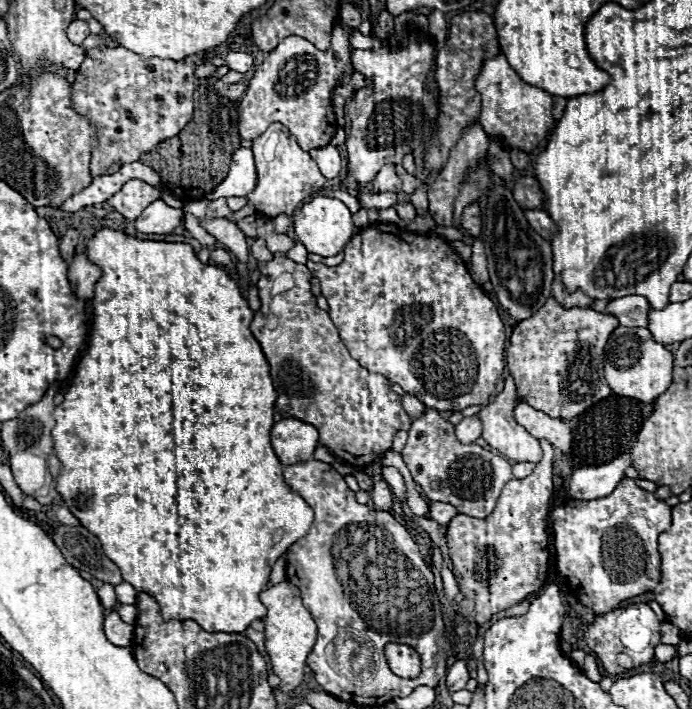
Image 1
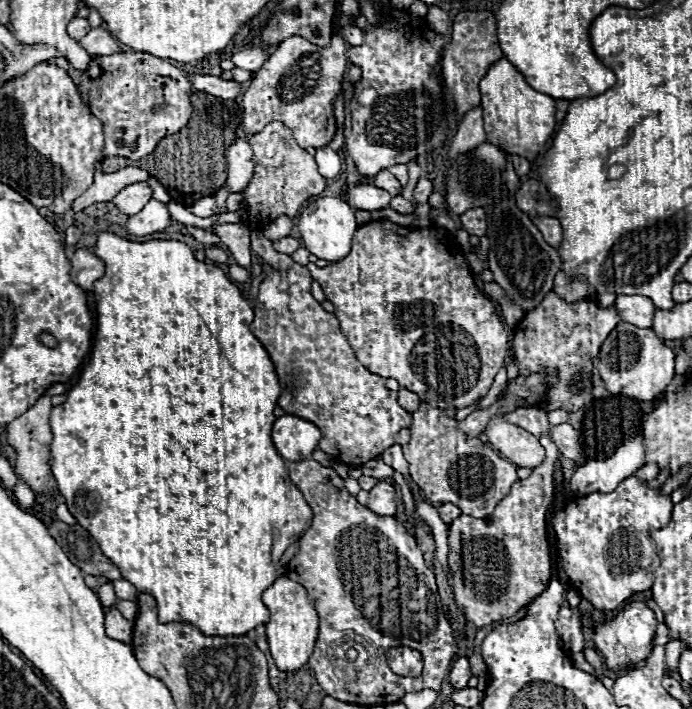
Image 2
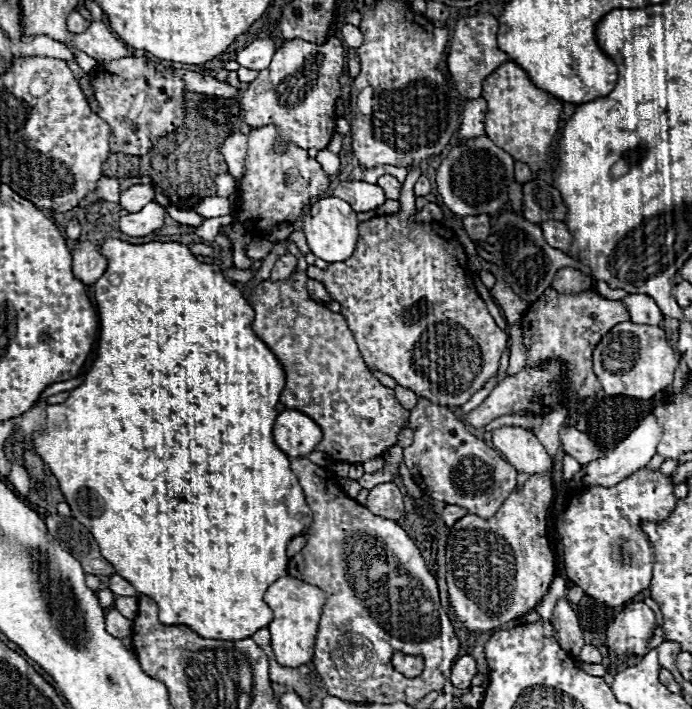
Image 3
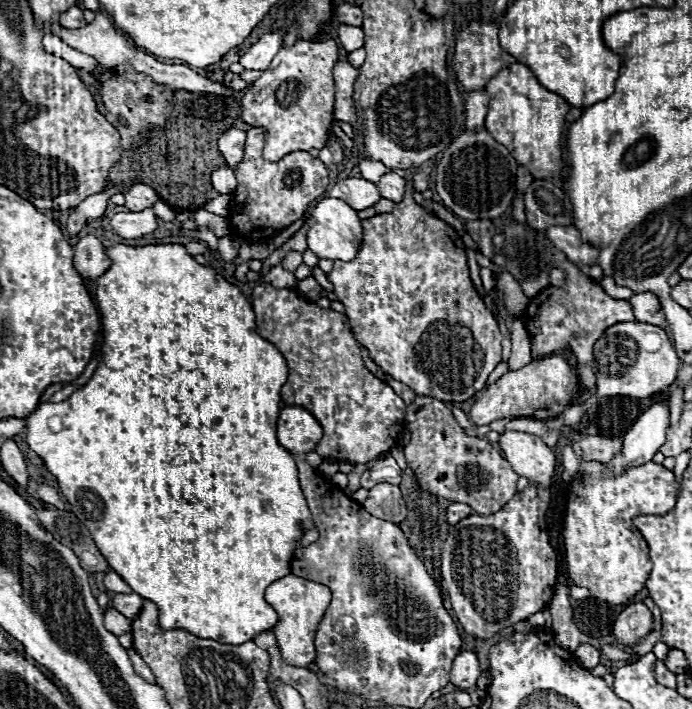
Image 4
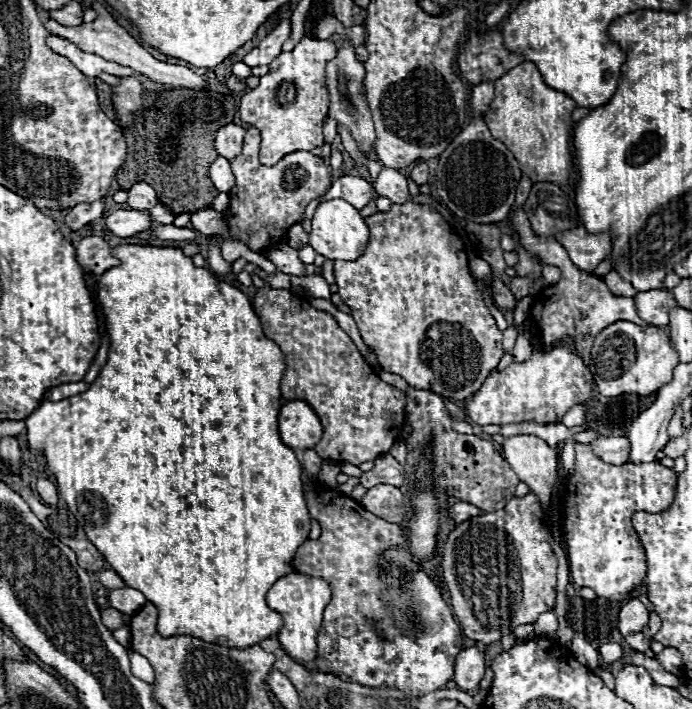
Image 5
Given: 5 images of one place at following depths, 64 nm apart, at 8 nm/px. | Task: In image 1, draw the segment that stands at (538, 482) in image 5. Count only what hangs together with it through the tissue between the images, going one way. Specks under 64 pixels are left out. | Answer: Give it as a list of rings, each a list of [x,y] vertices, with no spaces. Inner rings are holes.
[[[510,372],[504,374],[506,376],[506,388],[502,390],[502,394],[496,396],[496,400],[484,408],[482,412],[478,412],[478,418],[482,420],[482,438],[492,446],[496,448],[498,452],[502,452],[504,456],[508,456],[510,460],[514,462],[534,462],[538,464],[542,460],[543,452],[538,440],[528,434],[520,424],[514,422],[512,418],[512,412],[514,412],[514,406],[518,404],[518,396],[516,396],[516,386],[514,386],[514,376]]]

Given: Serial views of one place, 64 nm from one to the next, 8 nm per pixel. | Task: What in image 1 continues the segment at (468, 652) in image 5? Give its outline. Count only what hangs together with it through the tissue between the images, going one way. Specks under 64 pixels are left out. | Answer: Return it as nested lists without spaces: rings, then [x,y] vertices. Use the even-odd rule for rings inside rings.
[[[456,660],[446,674],[446,686],[450,692],[458,692],[466,688],[466,682],[470,680],[468,670],[466,670],[466,662],[464,660]]]

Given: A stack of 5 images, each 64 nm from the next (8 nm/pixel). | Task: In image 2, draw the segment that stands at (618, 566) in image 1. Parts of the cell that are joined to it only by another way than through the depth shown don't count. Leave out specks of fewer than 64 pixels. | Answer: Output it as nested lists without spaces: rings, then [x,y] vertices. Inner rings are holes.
[[[630,476],[624,482],[620,482],[614,492],[608,492],[608,494],[594,492],[594,494],[576,498],[562,512],[554,514],[552,524],[558,536],[558,548],[564,562],[562,568],[566,576],[570,578],[572,586],[582,594],[582,598],[592,602],[594,608],[598,610],[614,610],[630,596],[652,588],[654,568],[658,566],[658,554],[656,554],[656,544],[650,532],[664,528],[670,522],[672,506],[674,504],[670,496],[662,494],[660,488],[650,488],[646,480]]]

